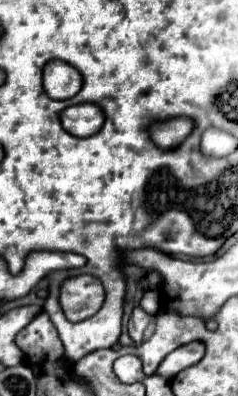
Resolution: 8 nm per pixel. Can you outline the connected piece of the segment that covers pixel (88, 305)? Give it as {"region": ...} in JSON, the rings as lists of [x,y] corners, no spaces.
{"region":[[[92,275],[68,277],[60,287],[60,295],[66,317],[88,319],[104,303],[104,287],[100,279]]]}

